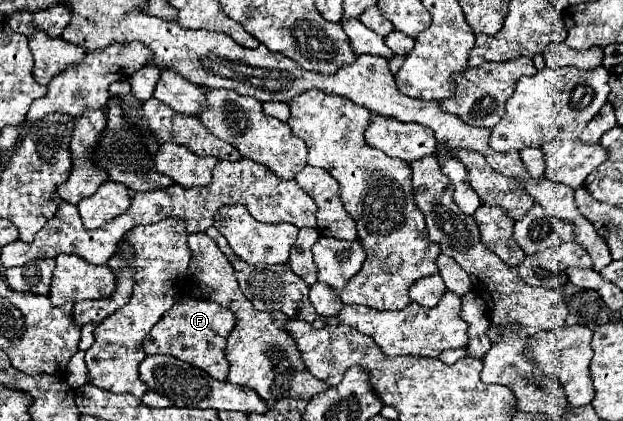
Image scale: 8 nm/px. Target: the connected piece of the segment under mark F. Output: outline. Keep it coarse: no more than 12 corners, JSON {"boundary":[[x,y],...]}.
{"boundary":[[184,294],[142,348],[226,380],[236,316]]}

